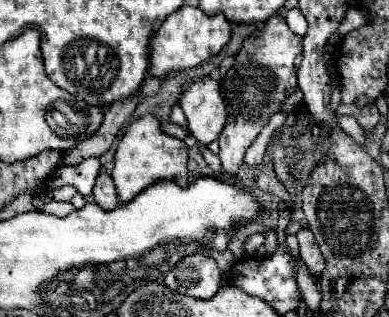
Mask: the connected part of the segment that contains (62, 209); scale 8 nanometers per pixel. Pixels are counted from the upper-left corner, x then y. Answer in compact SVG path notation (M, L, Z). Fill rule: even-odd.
M51 200L43 206L43 212L53 214L53 216L67 216L71 210L73 210L73 206L69 202L57 202L57 200Z

